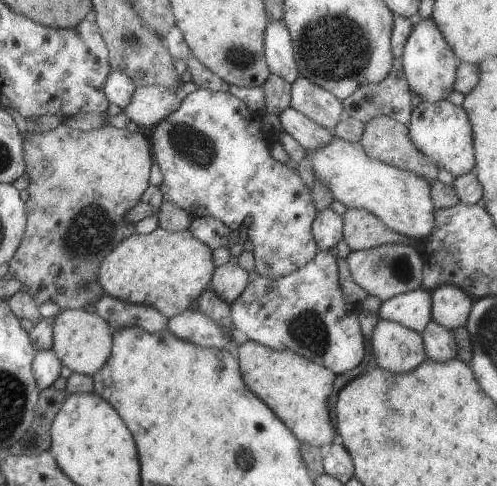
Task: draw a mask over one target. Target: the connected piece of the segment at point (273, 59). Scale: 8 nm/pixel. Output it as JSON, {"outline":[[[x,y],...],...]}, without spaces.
{"outline":[[[269,21],[265,30],[265,57],[271,73],[292,84],[301,76],[294,58],[293,40],[282,21]]]}

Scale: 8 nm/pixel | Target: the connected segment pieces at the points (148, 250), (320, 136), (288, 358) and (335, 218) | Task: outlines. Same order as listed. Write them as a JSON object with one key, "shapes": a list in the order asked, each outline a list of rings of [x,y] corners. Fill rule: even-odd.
{"shapes":[[[[158,227],[154,232],[141,235],[136,232],[132,236],[119,242],[110,254],[103,258],[98,269],[98,280],[106,294],[123,300],[125,303],[145,304],[157,308],[167,319],[179,315],[211,284],[218,266],[213,261],[213,249],[197,239],[190,228],[185,231],[171,233]]],[[[292,106],[285,108],[279,114],[279,118],[283,130],[299,142],[306,151],[319,149],[334,137],[333,132],[316,124]]],[[[250,340],[238,347],[236,357],[246,386],[270,407],[301,443],[322,449],[333,444],[337,430],[330,424],[328,396],[337,375],[291,350],[277,351]]],[[[330,207],[317,211],[311,229],[319,250],[333,249],[343,239],[343,215],[334,212]]]]}

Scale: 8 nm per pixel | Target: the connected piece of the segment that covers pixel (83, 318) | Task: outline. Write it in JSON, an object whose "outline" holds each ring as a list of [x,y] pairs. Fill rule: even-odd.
{"outline":[[[68,309],[54,318],[52,349],[60,362],[74,373],[92,377],[110,358],[115,330],[98,313],[88,312],[86,309]]]}

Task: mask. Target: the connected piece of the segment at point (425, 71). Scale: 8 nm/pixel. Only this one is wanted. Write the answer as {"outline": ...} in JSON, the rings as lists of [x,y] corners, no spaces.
{"outline":[[[421,17],[414,19],[414,30],[403,50],[403,71],[414,95],[429,103],[444,101],[455,90],[457,70],[461,60],[454,54],[435,20]]]}

